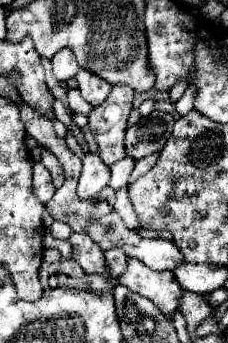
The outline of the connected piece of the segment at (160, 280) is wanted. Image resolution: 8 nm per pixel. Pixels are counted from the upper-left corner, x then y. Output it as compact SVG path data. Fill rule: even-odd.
M129 258L129 268L119 278L119 284L127 286L131 292L141 294L143 298L149 298L165 318L173 318L173 314L179 310L183 292L177 288L177 280L173 280L171 272L155 272L145 268L141 260Z

